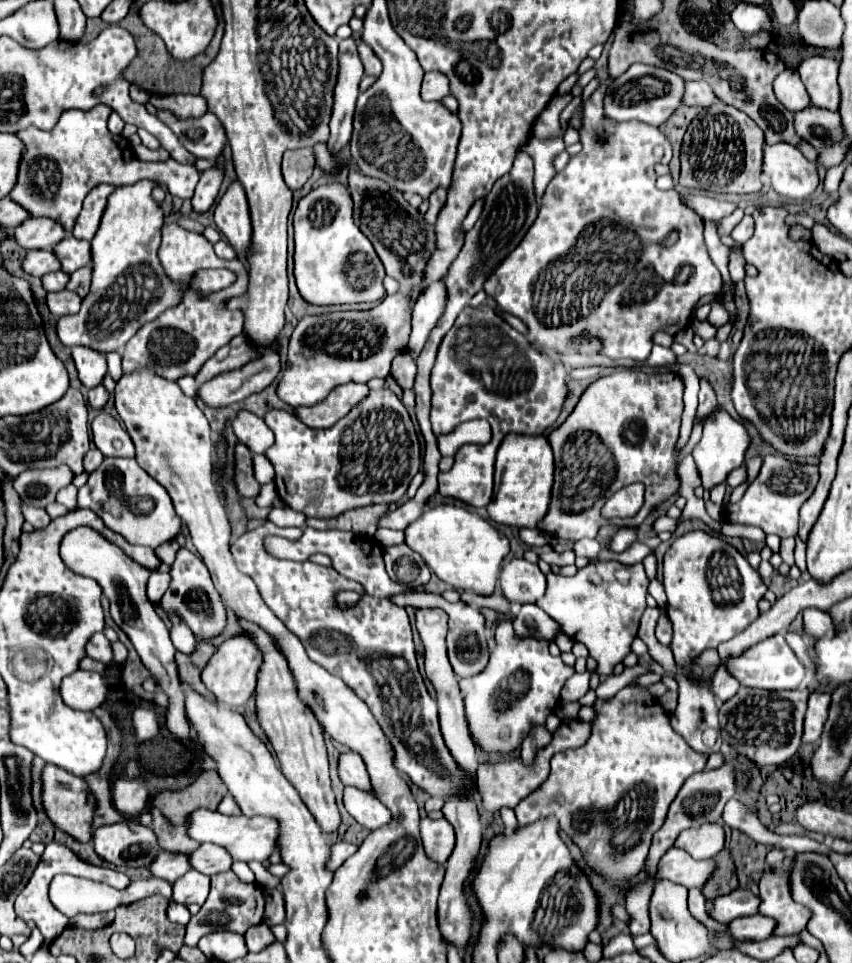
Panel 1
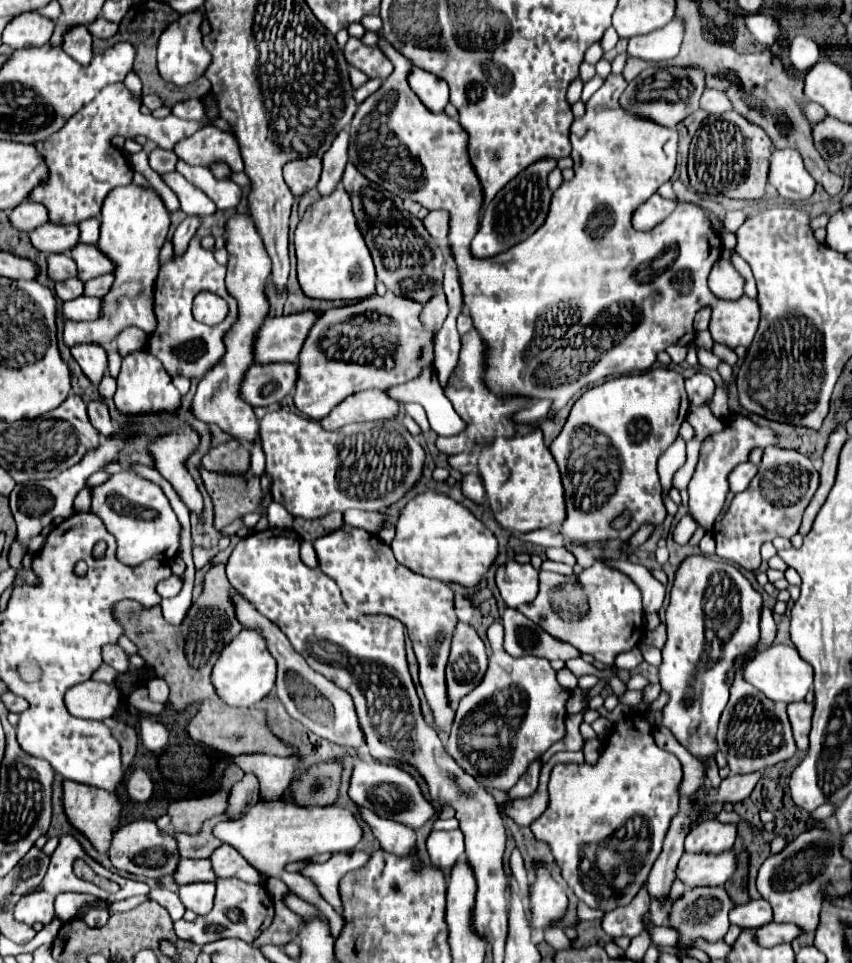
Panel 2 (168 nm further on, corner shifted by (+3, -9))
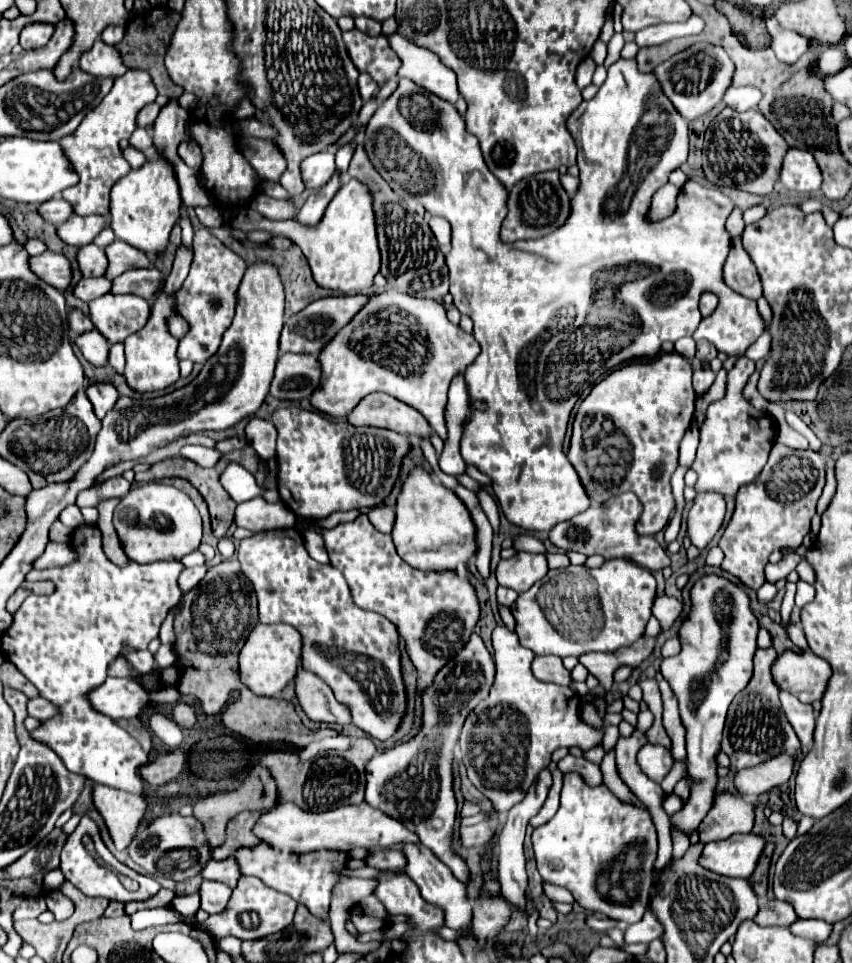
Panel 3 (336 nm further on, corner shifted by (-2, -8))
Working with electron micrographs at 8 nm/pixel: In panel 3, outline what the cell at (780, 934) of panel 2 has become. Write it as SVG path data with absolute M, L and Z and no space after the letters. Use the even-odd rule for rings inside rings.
M796 920L796 924L790 924L788 930L794 936L816 940L818 944L822 944L830 936L832 924L826 924L824 920Z

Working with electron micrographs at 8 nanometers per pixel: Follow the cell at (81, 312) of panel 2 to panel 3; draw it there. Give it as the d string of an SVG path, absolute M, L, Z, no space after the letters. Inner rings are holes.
M108 294L88 302L88 310L96 330L110 344L118 344L146 324L150 314L150 304L144 298L132 294L124 296Z

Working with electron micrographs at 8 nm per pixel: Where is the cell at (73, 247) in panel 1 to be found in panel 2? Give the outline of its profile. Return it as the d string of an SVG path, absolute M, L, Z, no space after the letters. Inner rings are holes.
M79 243L73 251L71 257L75 257L77 265L79 265L79 279L81 281L89 281L93 277L105 275L105 273L113 273L115 271L115 263L105 257L97 245L85 245Z

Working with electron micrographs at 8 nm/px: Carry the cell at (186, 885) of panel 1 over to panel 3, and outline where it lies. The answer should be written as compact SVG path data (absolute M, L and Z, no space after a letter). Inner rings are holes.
M204 880L198 892L200 892L200 908L208 914L222 912L226 908L230 894L232 894L232 890L226 884L210 882L210 880Z

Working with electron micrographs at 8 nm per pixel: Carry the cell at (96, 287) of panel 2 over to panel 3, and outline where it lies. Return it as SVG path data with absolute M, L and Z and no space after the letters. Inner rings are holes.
M154 266L142 270L128 270L112 280L112 294L136 294L152 300L158 288L158 280L160 272Z

